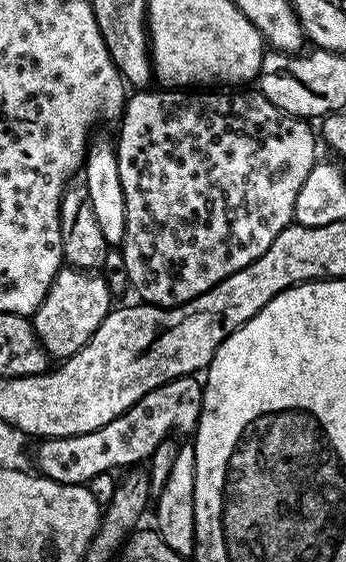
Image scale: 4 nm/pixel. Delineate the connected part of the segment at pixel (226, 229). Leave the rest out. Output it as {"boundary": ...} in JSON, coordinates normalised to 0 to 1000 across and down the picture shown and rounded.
{"boundary":[[[402,160],[387,167],[370,169],[355,187],[355,205],[341,215],[344,249],[332,256],[332,272],[338,274],[338,288],[344,290],[344,308],[350,310],[350,338],[361,345],[361,423],[350,436],[355,447],[355,477],[367,482],[367,498],[390,511],[390,520],[405,536],[419,541],[457,541],[465,548],[506,548],[514,541],[546,537],[558,530],[569,530],[581,523],[592,523],[616,509],[627,509],[627,502],[639,502],[650,495],[662,495],[662,488],[685,488],[685,480],[697,480],[708,473],[720,473],[720,466],[731,466],[743,459],[754,459],[754,452],[766,452],[766,445],[777,445],[777,438],[789,438],[789,423],[801,423],[801,416],[812,416],[812,409],[824,409],[850,393],[853,361],[858,359],[858,345],[870,345],[870,331],[882,331],[882,317],[893,317],[893,302],[905,302],[905,295],[916,290],[910,278],[910,249],[916,256],[916,242],[899,237],[899,228],[884,212],[861,206],[841,206],[832,199],[815,199],[801,189],[789,189],[789,181],[777,181],[777,174],[766,174],[757,164],[728,160],[728,164],[702,164],[714,160],[460,160],[471,164],[436,164],[439,160]]]}

